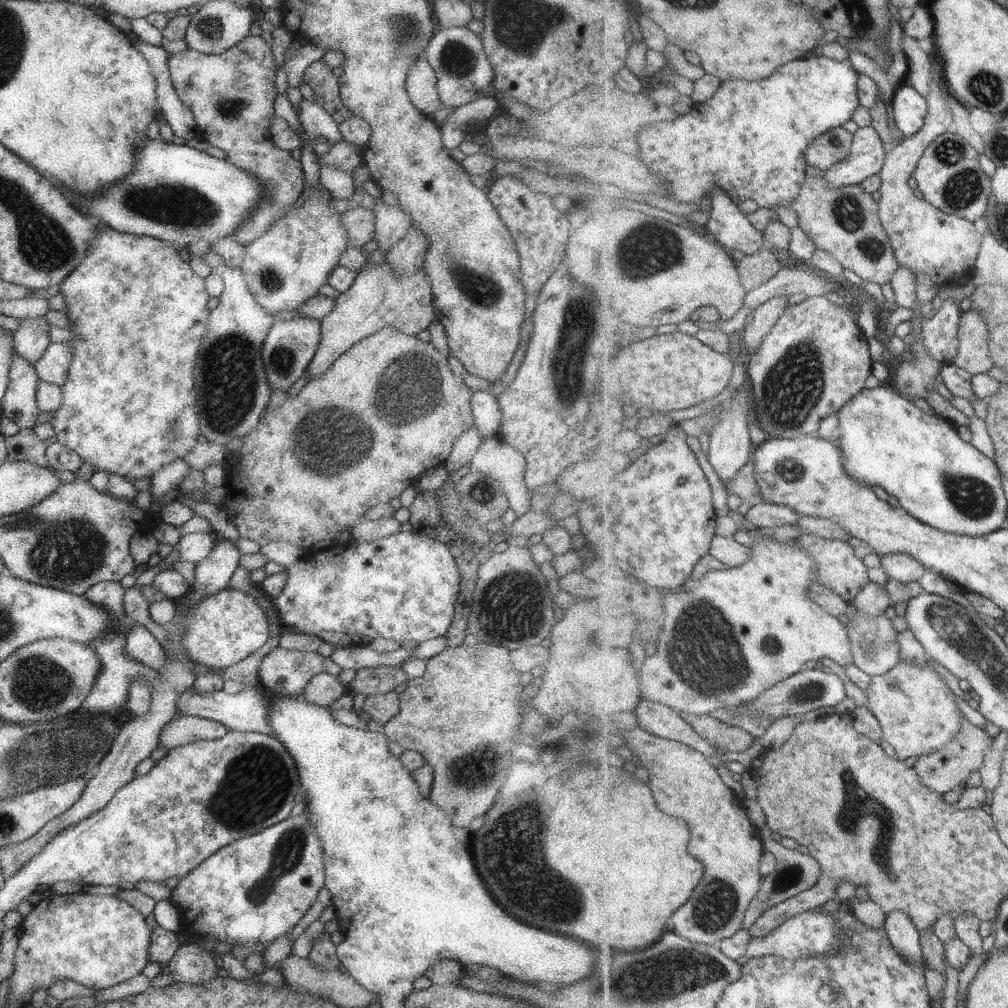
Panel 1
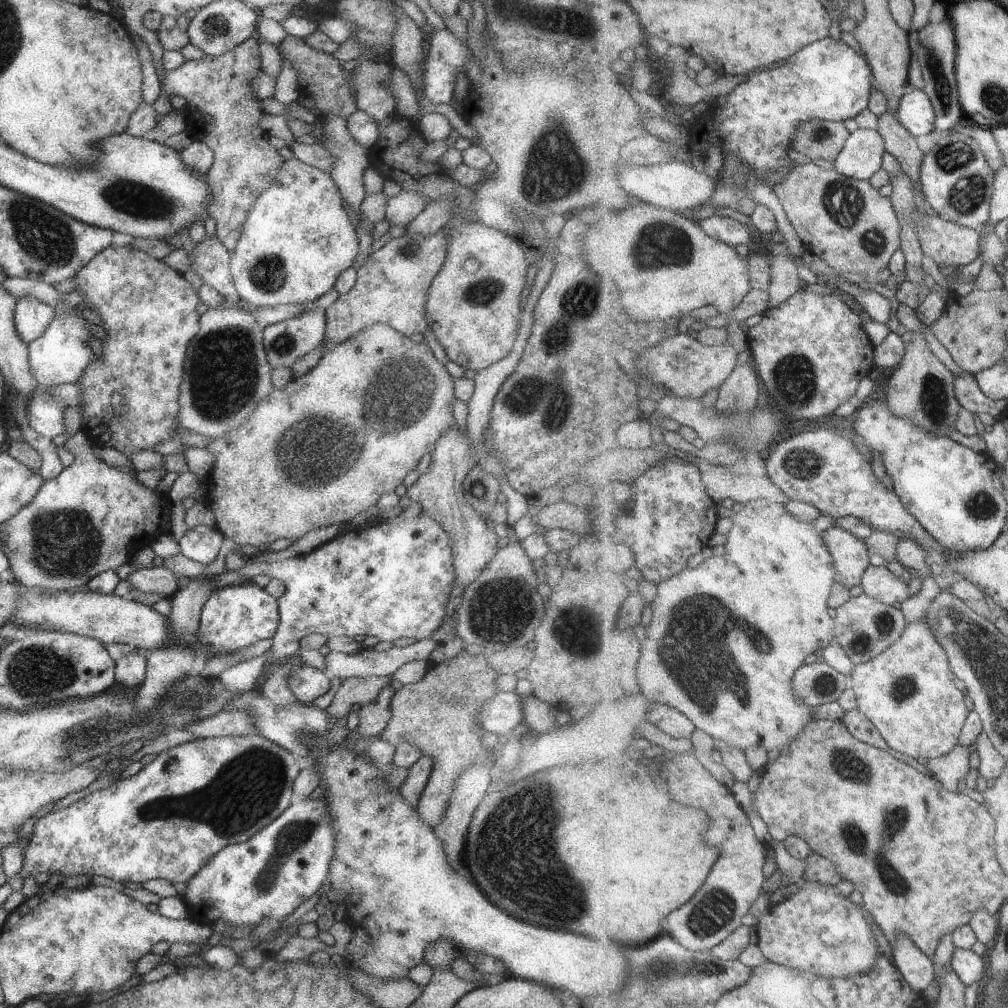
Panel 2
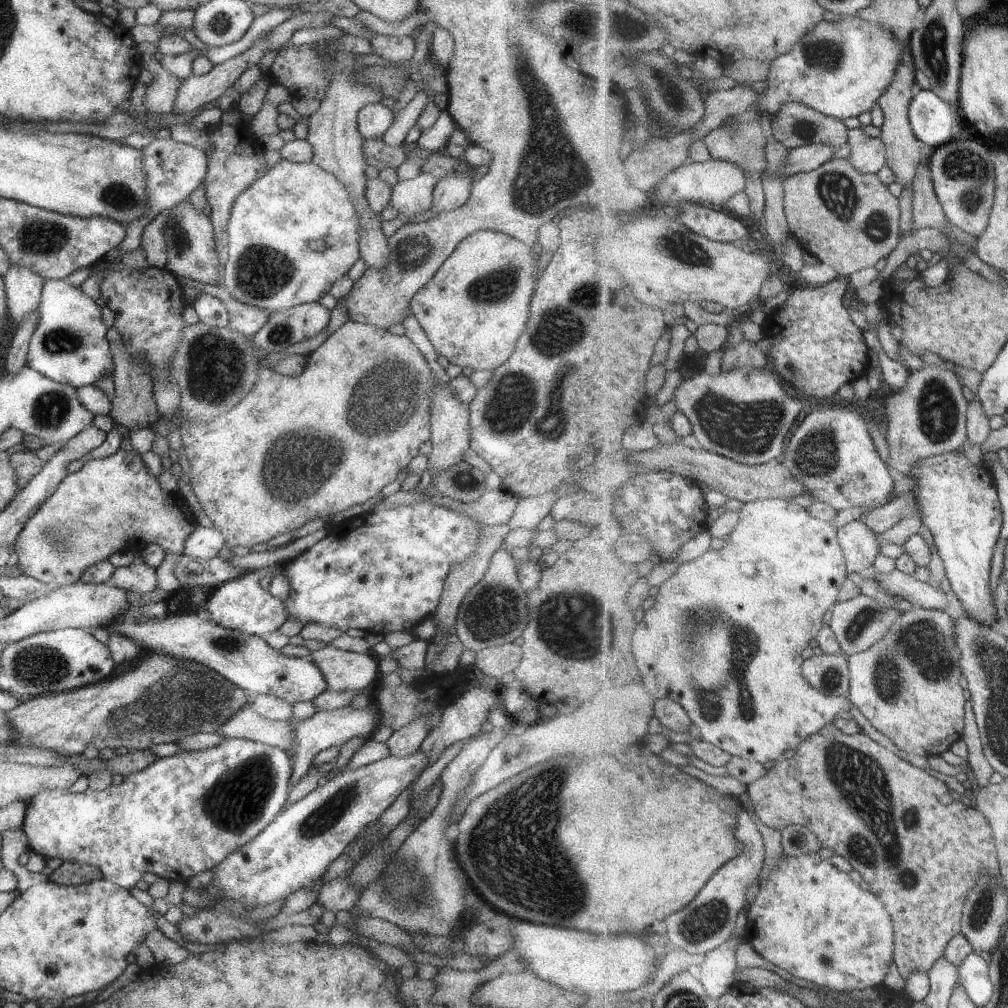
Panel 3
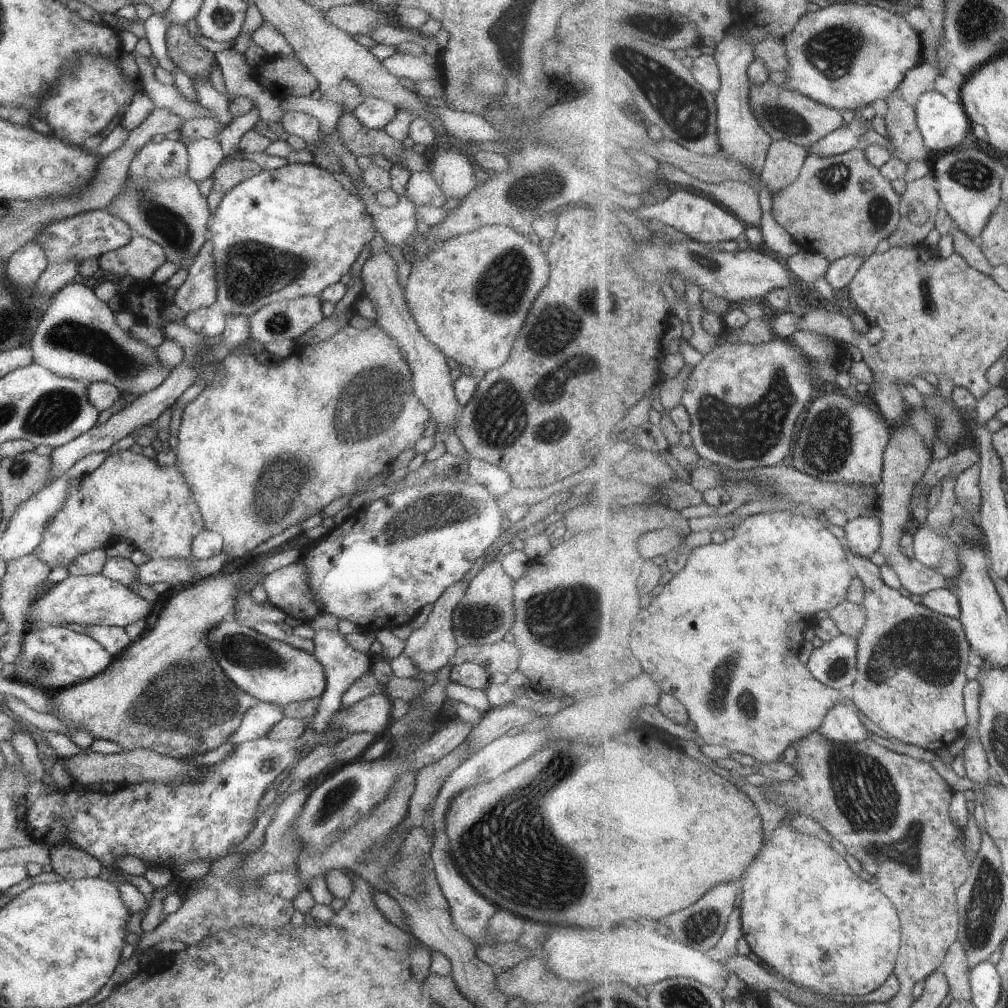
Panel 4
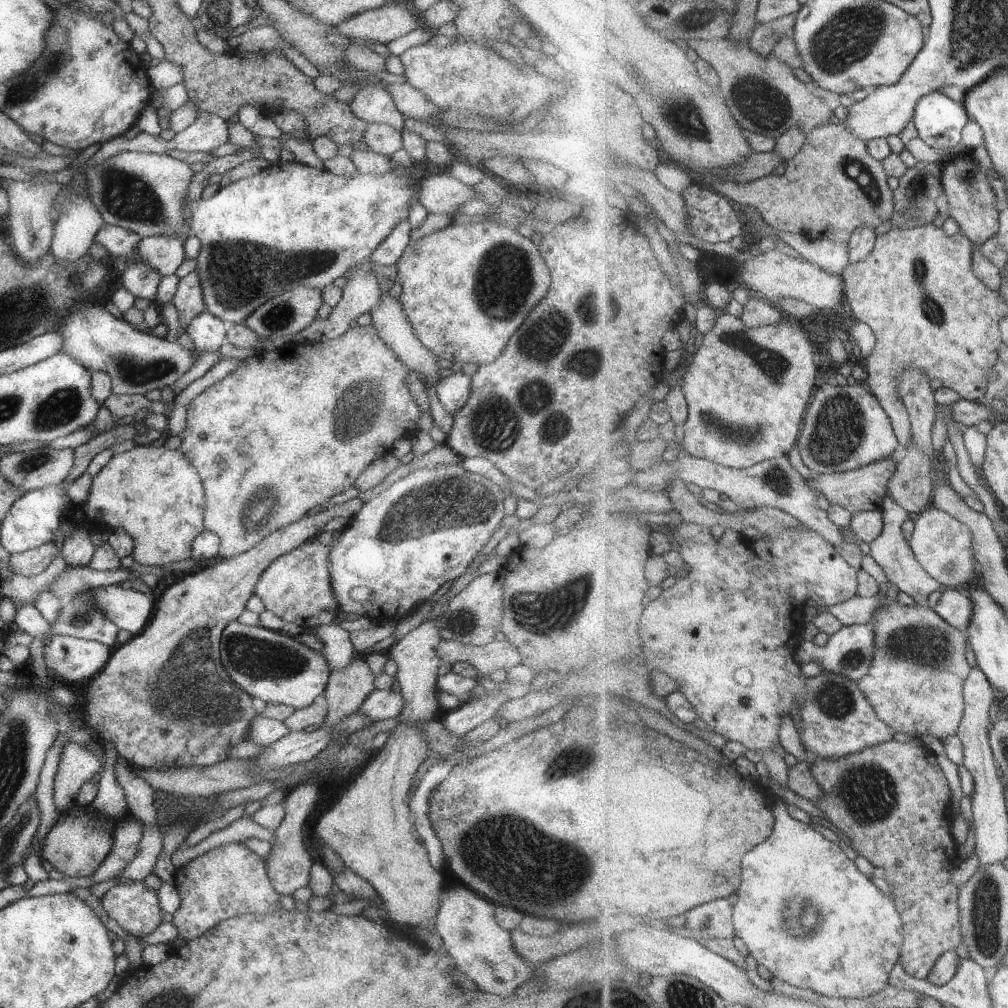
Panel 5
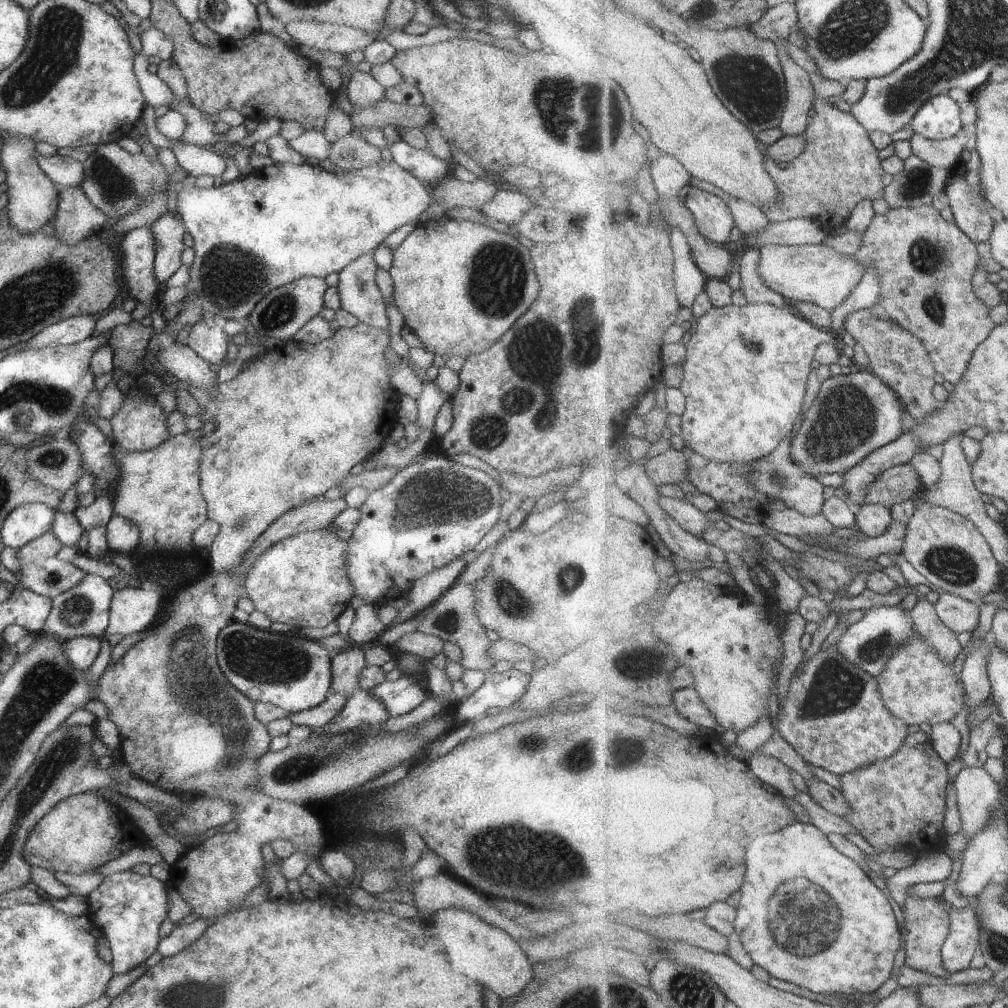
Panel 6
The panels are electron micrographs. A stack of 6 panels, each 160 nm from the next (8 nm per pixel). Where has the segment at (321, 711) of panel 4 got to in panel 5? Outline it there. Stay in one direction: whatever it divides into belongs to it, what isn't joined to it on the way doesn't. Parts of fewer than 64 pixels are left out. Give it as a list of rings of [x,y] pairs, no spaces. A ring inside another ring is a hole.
[[[335,624],[317,626],[311,629],[311,633],[323,644],[320,654],[327,660],[330,670],[333,668],[345,668],[347,662],[353,660],[353,651],[348,633]]]

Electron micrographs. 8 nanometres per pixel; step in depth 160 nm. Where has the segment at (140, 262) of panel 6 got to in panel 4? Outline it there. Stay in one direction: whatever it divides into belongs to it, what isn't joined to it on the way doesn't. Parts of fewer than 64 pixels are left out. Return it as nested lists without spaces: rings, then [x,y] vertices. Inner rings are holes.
[[[97,209],[49,222],[35,234],[32,242],[37,242],[43,248],[48,264],[65,262],[65,260],[75,260],[81,263],[91,256],[101,257],[104,253],[123,247],[132,238],[133,234],[129,226],[123,220],[111,216],[103,209]]]

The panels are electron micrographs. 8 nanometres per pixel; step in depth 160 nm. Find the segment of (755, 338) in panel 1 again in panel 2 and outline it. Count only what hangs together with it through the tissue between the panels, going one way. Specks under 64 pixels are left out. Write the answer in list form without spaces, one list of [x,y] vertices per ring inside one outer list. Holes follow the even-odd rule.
[[[775,244],[774,258],[770,261],[772,283],[768,288],[769,310],[773,310],[794,297],[804,286],[797,266],[784,244]]]

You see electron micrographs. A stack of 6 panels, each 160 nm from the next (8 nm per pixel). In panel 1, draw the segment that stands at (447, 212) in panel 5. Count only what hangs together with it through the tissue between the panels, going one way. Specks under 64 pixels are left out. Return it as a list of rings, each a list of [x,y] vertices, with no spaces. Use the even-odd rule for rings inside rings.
[[[374,198],[374,235],[373,239],[378,244],[379,250],[386,253],[394,244],[397,244],[411,228],[410,218],[407,213],[400,210],[399,205],[395,208],[388,206],[380,198]]]

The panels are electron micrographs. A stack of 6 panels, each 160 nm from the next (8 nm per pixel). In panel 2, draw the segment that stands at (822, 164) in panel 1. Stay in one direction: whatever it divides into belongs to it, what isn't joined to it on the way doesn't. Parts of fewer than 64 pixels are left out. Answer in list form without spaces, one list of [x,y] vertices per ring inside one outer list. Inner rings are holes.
[[[813,119],[802,124],[795,132],[796,140],[792,148],[810,159],[835,161],[845,148],[851,132],[840,121]]]

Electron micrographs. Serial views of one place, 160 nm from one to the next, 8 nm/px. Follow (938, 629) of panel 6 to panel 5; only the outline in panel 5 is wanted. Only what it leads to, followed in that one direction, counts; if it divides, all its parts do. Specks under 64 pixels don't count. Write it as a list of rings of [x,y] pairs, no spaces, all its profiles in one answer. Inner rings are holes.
[[[886,496],[881,510],[885,520],[883,534],[879,536],[877,540],[871,542],[869,546],[871,553],[869,556],[873,558],[874,562],[877,563],[881,569],[883,569],[888,580],[895,585],[899,591],[912,597],[919,606],[926,606],[929,608],[927,606],[929,594],[933,591],[943,592],[944,587],[935,580],[935,578],[931,578],[923,569],[923,566],[917,561],[913,550],[910,548],[909,539],[904,536],[902,527],[911,515],[905,508],[901,508],[893,498],[889,498],[889,496]]]

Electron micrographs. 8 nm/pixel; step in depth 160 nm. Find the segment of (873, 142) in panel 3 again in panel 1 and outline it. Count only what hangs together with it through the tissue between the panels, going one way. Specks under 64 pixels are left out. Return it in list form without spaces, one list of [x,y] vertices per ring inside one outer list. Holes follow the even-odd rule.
[[[872,126],[858,128],[854,133],[850,155],[843,162],[835,164],[833,168],[825,172],[823,178],[831,189],[860,185],[864,180],[880,174],[886,161],[887,151],[884,140],[875,128]]]

